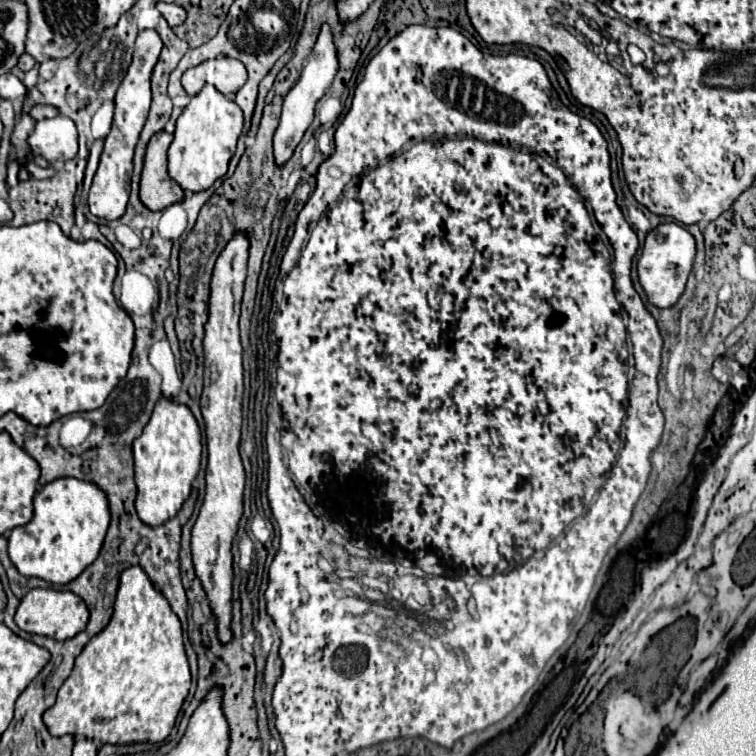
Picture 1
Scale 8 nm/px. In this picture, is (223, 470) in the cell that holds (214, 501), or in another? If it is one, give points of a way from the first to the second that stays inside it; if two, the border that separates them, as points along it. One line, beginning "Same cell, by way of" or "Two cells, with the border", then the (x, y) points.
Same cell, by way of (228, 499)

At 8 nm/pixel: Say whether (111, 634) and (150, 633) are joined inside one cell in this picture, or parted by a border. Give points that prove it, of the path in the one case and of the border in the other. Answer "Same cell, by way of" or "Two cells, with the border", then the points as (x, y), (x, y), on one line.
Same cell, by way of (131, 632)

